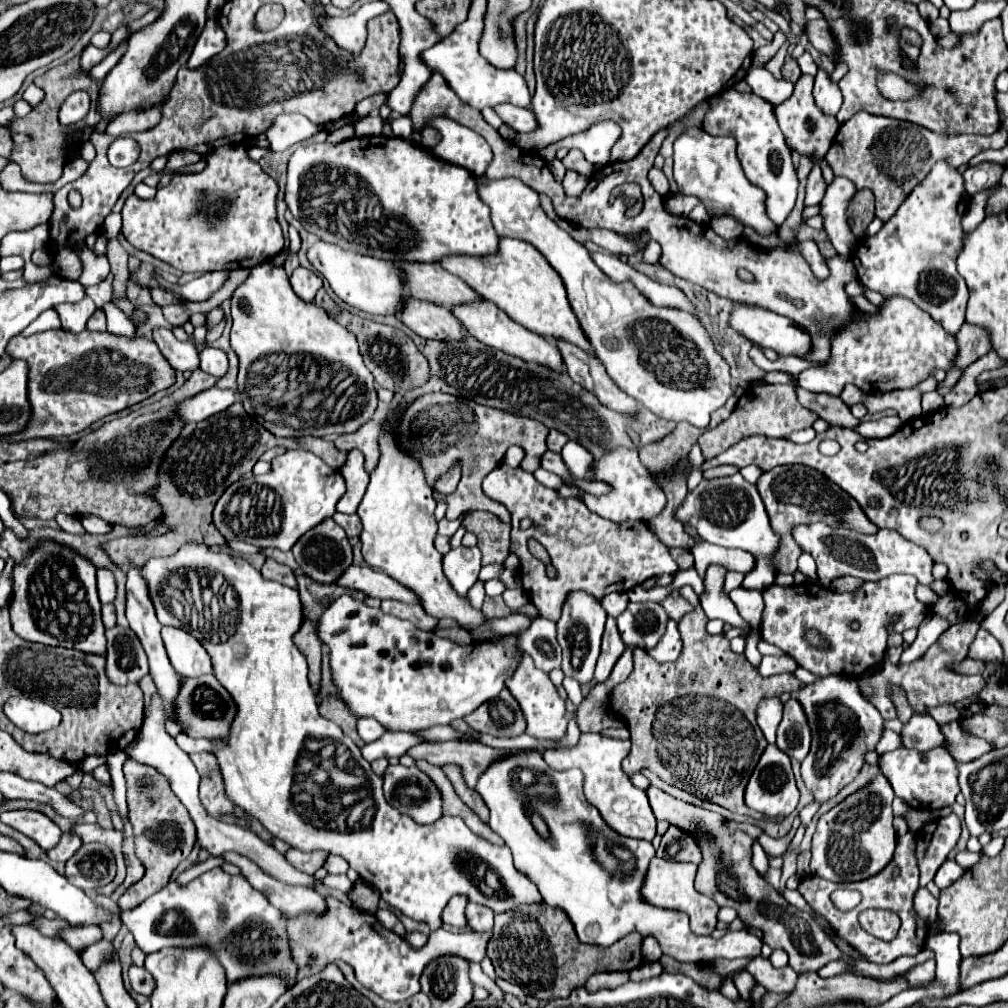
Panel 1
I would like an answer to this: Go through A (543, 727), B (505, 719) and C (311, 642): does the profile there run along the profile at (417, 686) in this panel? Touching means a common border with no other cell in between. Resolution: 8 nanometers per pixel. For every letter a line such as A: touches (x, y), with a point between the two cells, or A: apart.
A: touches (511, 673)
B: touches (484, 702)
C: touches (319, 638)

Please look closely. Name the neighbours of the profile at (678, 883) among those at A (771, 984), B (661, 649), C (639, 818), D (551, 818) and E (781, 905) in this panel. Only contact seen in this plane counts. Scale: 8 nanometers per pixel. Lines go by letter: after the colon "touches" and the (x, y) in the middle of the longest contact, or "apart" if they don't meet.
A: apart
B: apart
C: apart
D: touches (667, 908)
E: touches (701, 892)

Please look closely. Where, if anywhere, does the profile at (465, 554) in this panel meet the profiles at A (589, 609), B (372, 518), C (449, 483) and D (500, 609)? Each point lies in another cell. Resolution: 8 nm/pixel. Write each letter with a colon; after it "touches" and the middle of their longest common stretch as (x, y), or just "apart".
A: apart
B: touches (448, 580)
C: apart
D: apart

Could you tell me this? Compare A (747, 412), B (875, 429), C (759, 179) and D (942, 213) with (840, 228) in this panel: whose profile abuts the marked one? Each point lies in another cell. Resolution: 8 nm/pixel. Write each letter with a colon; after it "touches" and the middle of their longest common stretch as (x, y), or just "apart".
A: apart
B: apart
C: apart
D: touches (852, 247)

